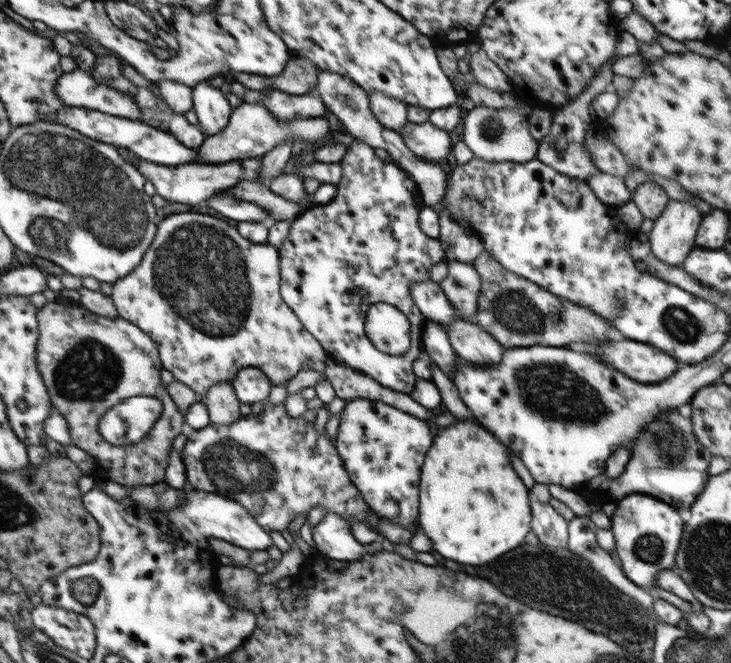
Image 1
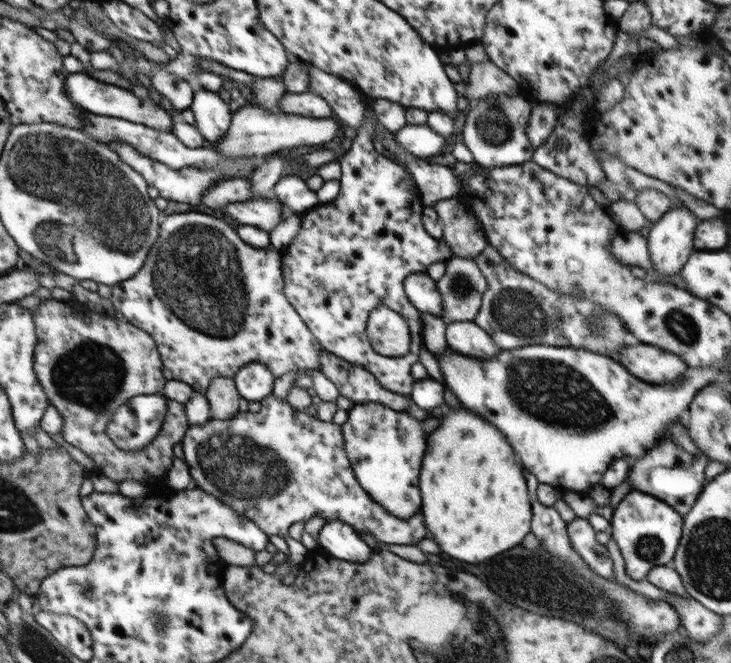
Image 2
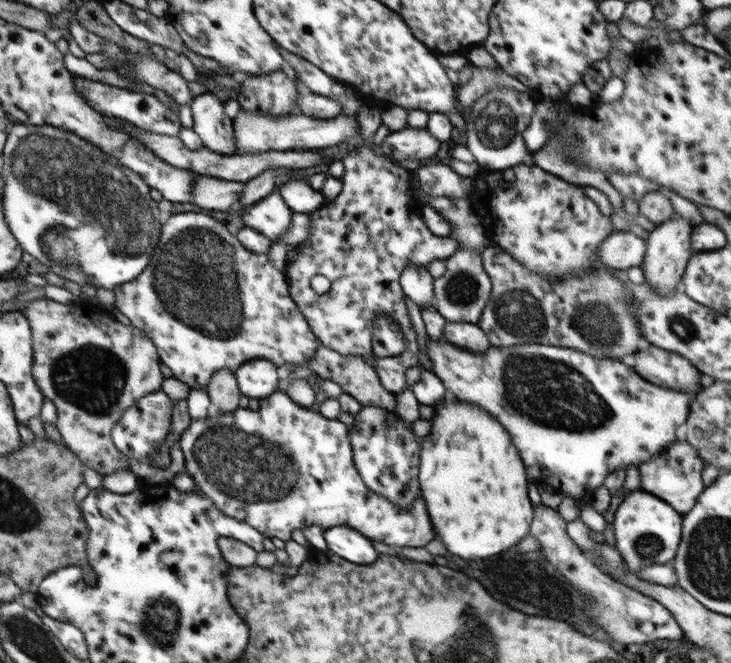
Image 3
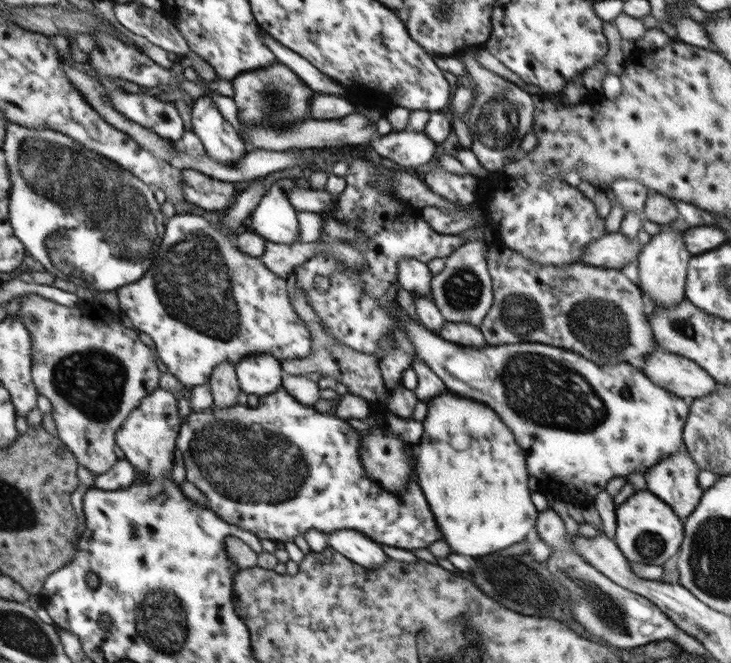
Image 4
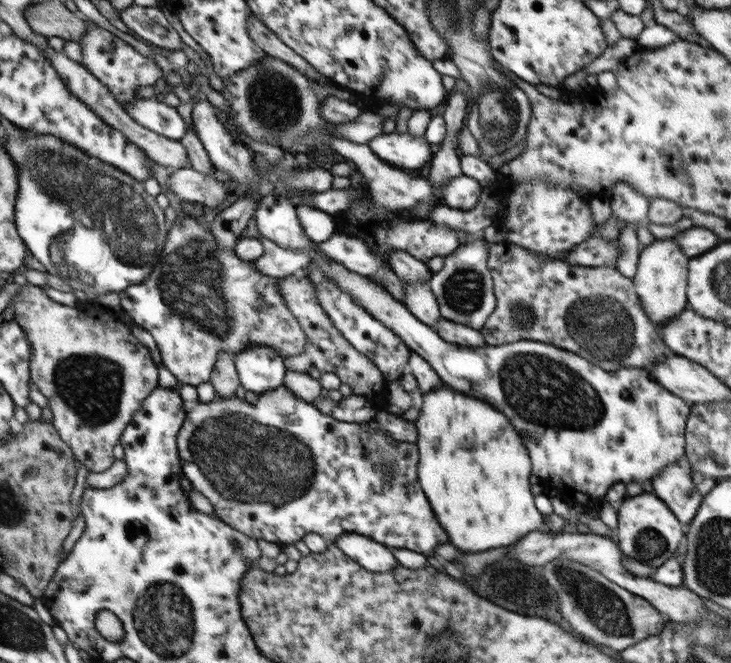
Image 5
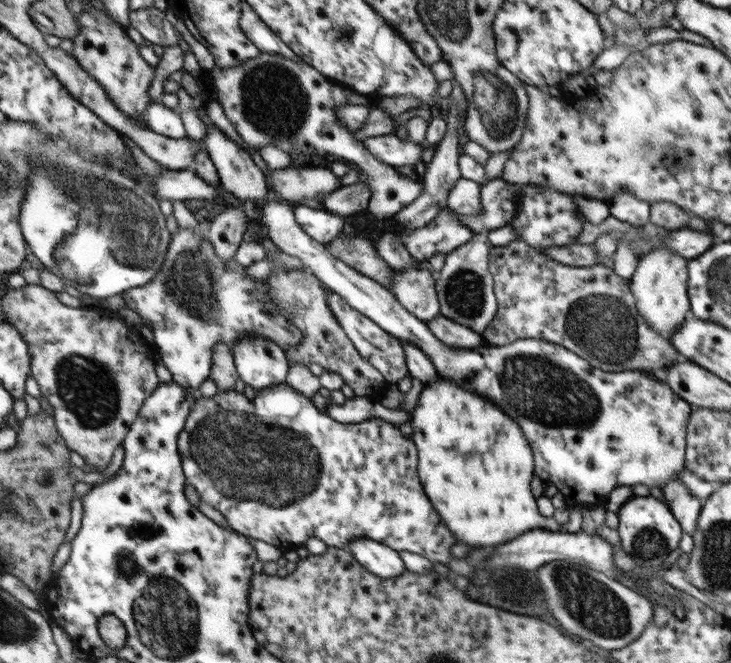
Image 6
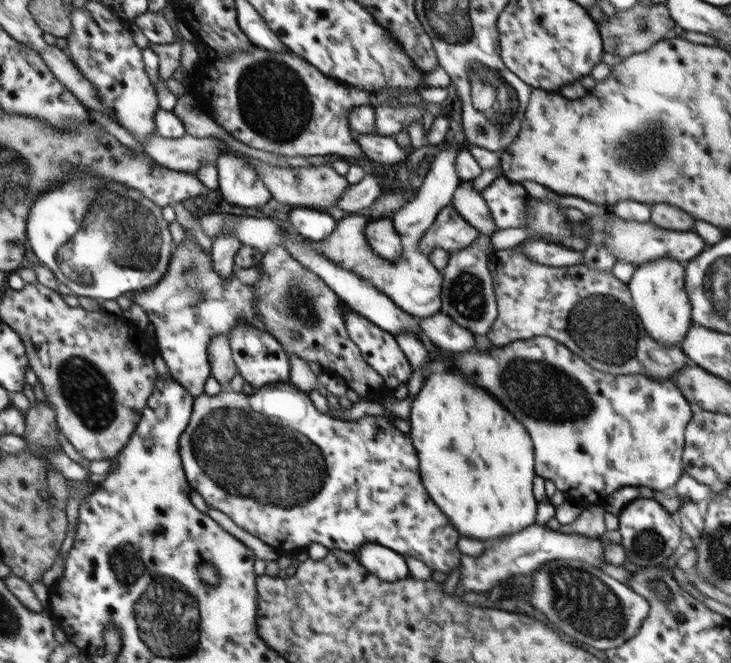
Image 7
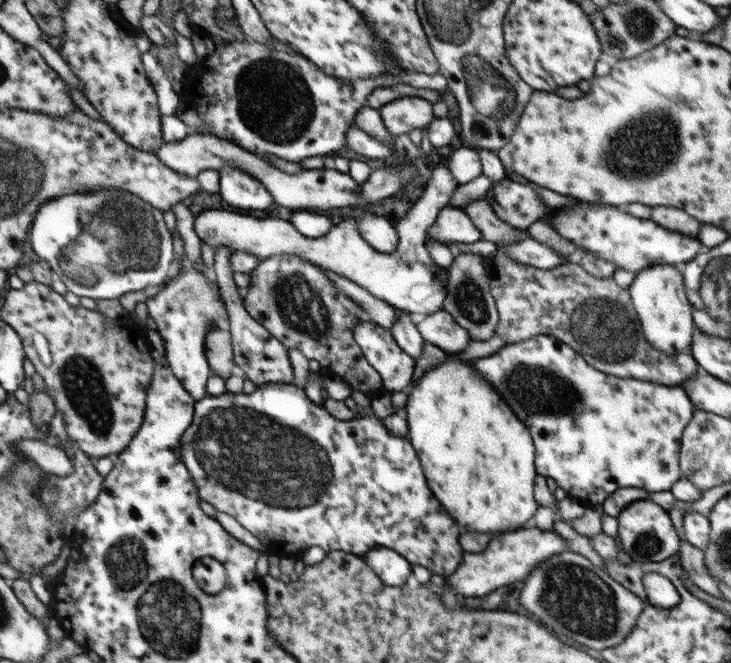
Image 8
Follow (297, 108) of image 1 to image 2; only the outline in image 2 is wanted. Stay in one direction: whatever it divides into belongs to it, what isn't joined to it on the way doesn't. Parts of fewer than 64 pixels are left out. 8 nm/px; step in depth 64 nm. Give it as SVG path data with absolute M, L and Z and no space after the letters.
M310 90L302 94L286 93L278 101L278 110L284 114L298 114L314 118L335 116L332 106Z

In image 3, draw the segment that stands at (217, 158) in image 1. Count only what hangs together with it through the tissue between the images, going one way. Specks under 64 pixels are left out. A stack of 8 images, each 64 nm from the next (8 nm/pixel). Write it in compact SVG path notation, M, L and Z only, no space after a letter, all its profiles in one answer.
M240 110L233 121L233 126L237 155L299 149L316 151L344 141L348 142L350 138L356 135L362 136L358 119L342 116L342 114L333 119L317 119L299 113L290 113L284 117L266 117L262 113Z

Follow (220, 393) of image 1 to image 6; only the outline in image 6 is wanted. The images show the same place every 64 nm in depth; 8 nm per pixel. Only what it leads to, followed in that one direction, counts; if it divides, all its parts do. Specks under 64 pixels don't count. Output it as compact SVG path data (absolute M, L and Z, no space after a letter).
M218 342L214 346L209 378L212 378L219 390L223 392L237 390L237 385L240 383L233 352L224 342Z

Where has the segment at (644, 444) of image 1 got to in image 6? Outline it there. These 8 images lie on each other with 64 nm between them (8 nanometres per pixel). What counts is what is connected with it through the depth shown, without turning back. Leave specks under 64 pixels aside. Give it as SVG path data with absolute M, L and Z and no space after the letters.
M678 473L670 481L666 481L661 490L666 502L668 502L669 509L683 528L683 532L691 535L696 529L703 500L690 494L690 489L684 485L684 481L680 477L682 473Z

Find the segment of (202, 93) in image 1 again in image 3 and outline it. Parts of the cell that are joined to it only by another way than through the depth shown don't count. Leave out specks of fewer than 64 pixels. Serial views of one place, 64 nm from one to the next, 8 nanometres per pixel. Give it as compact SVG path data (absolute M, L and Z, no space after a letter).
M213 92L194 96L188 104L192 110L194 132L202 139L203 146L220 154L234 155L236 144L234 144L233 119L230 119L224 111L224 102L220 101Z

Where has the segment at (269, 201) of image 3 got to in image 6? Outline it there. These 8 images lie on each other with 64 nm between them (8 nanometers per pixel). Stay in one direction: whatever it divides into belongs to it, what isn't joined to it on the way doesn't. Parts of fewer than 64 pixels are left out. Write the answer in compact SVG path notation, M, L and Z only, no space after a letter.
M282 200L268 202L262 208L262 216L258 220L265 229L267 238L280 251L302 259L304 270L318 277L328 289L340 294L355 310L370 317L396 338L418 346L432 360L439 376L448 378L456 386L463 386L478 396L482 394L484 398L494 402L494 406L514 418L532 448L534 475L545 482L550 480L563 496L568 496L568 492L609 494L620 485L646 484L649 487L662 488L666 481L683 472L686 464L687 424L693 406L678 400L668 384L659 377L643 371L606 372L594 368L585 358L544 338L518 339L502 346L482 344L474 349L450 347L432 334L425 321L408 313L390 290L373 278L350 268L343 257L335 255L327 249L327 245L318 243L305 234L296 221L294 211L294 206Z

